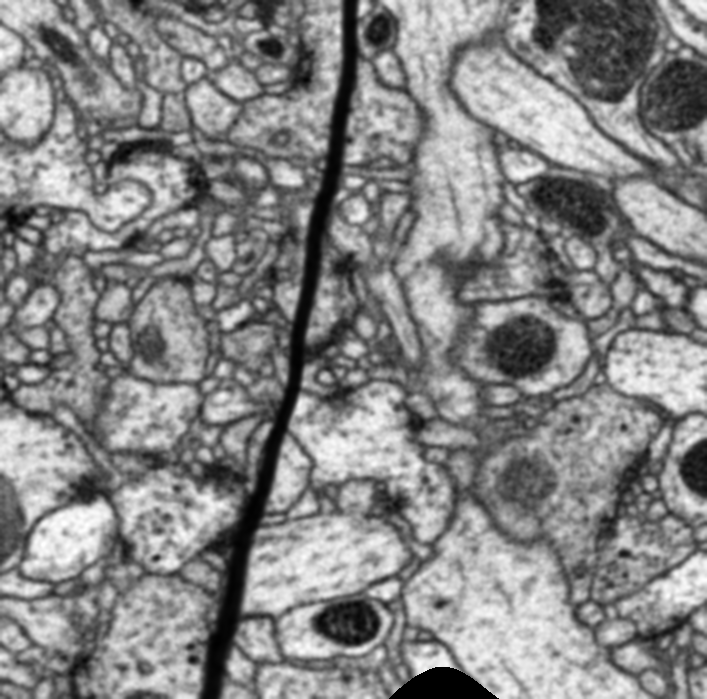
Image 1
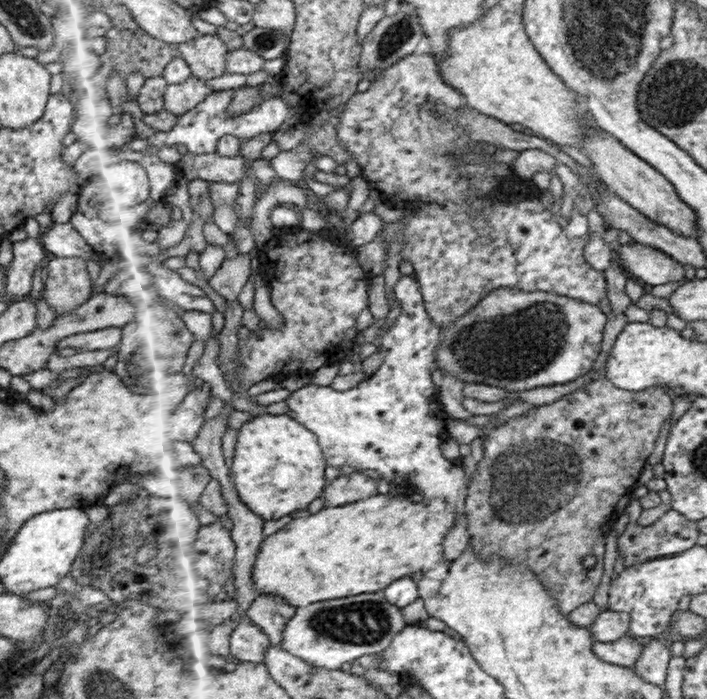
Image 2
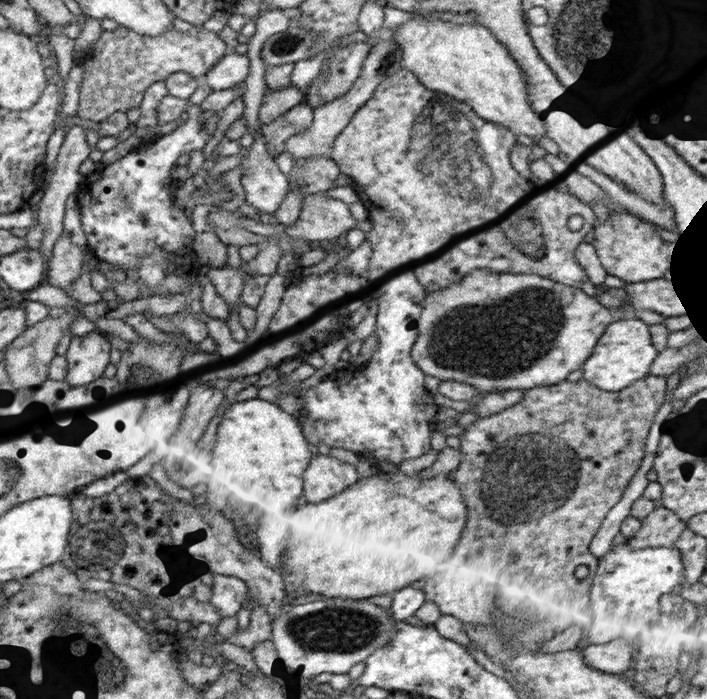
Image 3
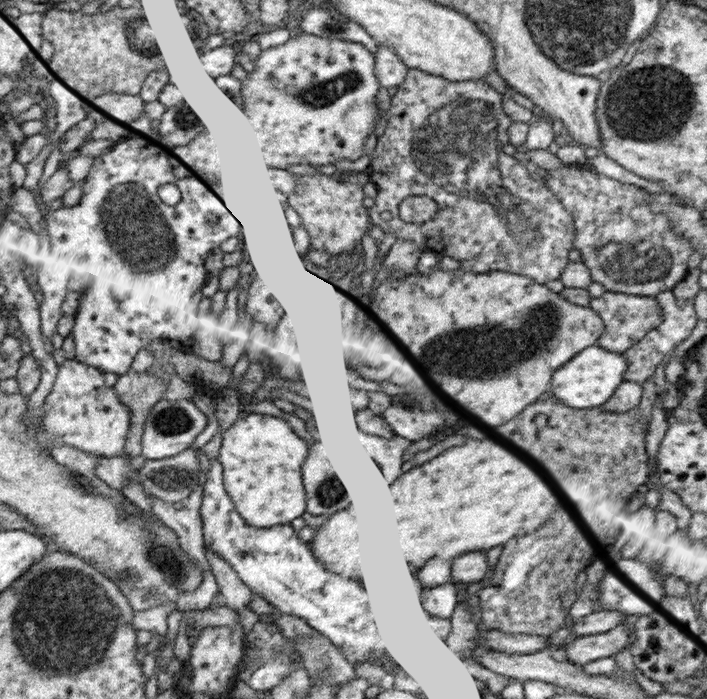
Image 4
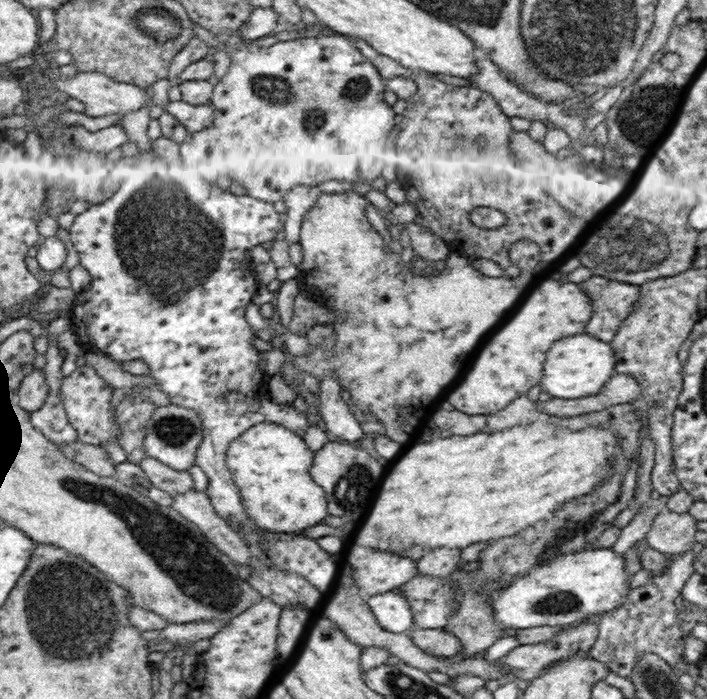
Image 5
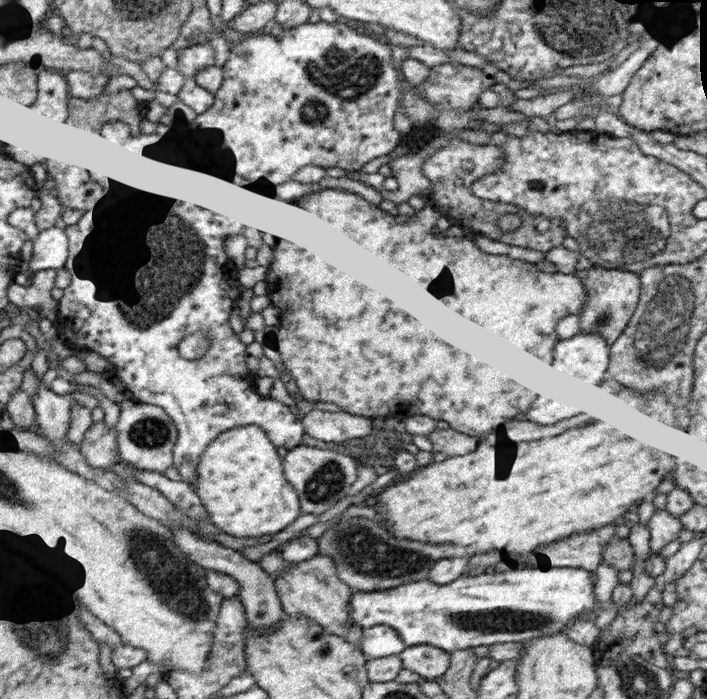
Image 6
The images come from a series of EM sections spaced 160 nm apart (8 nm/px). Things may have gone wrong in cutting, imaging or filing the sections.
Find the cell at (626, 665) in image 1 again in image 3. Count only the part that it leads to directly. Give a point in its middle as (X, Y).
(615, 657)

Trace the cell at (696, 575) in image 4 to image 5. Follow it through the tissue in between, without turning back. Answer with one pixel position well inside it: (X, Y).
(671, 534)

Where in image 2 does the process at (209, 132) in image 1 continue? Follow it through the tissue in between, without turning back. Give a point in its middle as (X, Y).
(182, 98)

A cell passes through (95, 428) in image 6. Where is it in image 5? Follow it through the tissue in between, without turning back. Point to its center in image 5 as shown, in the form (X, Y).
(134, 414)

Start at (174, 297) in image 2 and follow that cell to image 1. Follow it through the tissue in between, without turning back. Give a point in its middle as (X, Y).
(231, 320)

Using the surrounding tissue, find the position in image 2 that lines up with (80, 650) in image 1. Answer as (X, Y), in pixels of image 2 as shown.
(65, 654)

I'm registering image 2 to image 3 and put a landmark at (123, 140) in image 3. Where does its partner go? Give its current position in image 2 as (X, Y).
(125, 130)

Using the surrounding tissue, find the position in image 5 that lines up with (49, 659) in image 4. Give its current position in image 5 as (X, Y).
(61, 659)

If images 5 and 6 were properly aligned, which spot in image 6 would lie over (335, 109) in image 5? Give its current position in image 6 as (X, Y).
(342, 90)

